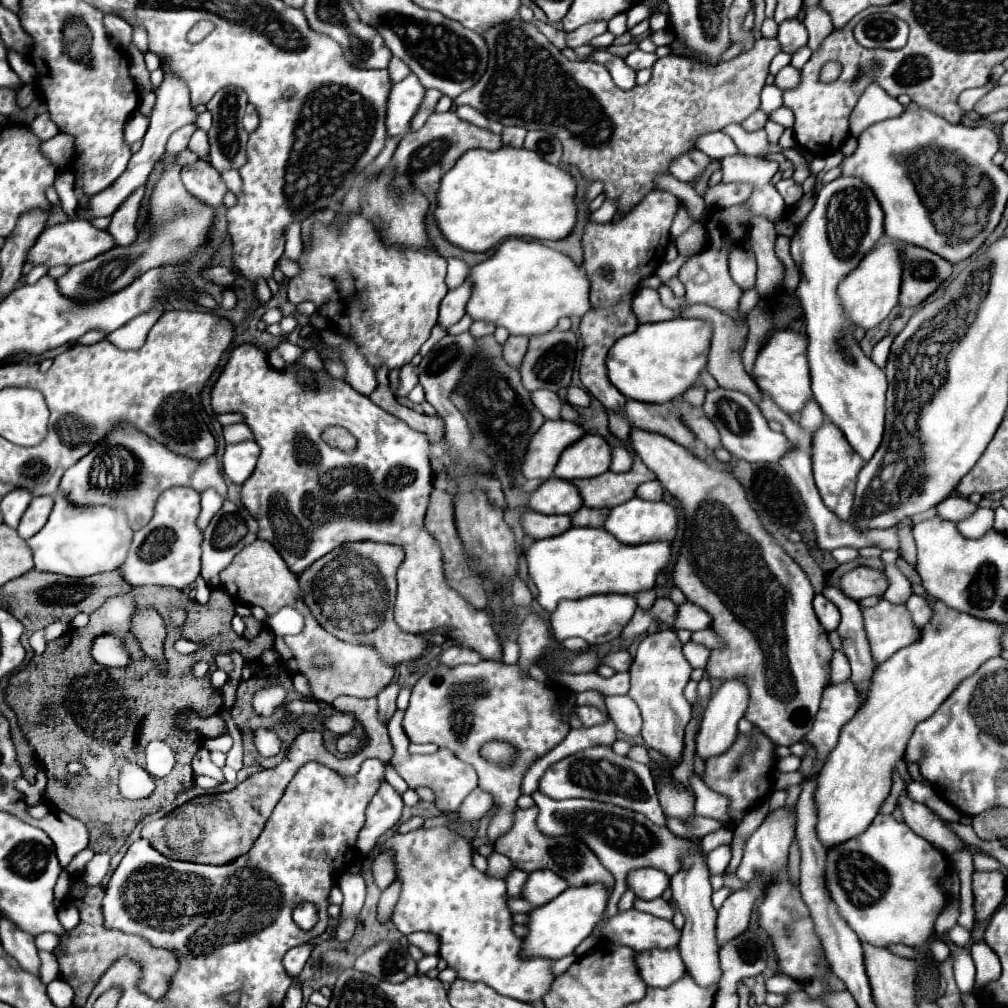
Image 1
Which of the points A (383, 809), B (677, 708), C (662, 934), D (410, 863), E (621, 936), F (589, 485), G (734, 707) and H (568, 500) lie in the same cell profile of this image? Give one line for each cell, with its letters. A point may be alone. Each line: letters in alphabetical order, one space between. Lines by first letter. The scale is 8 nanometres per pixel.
A
B
C E
D
F
G
H

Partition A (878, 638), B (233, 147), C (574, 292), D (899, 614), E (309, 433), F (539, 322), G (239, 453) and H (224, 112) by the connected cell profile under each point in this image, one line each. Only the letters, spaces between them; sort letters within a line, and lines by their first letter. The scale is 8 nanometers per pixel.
A D
B H
C F
E
G

